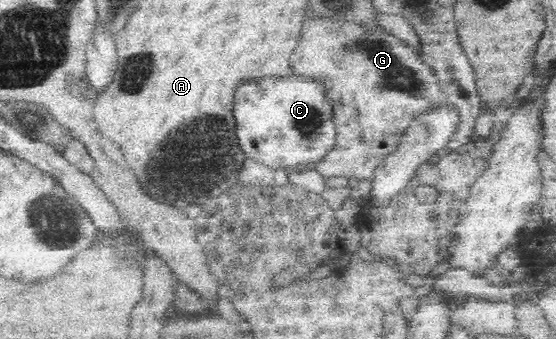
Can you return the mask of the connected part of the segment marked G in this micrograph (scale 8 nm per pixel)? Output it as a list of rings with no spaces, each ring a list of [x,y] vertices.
[[[307,16],[301,28],[299,46],[291,56],[291,66],[297,74],[321,82],[322,90],[325,90],[327,98],[333,104],[333,122],[337,130],[334,145],[317,161],[317,170],[325,176],[325,180],[327,176],[371,179],[385,155],[397,148],[401,133],[410,120],[421,111],[446,102],[443,91],[437,86],[434,72],[418,57],[416,49],[401,37],[388,33],[381,25],[339,20],[328,16]]]

